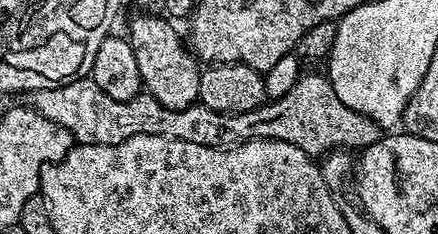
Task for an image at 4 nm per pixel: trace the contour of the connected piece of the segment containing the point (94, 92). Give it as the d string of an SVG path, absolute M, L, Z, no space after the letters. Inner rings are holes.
M302 74L297 83L283 97L267 101L259 109L234 115L220 115L215 109L194 105L175 111L159 105L148 93L140 93L133 100L112 100L99 86L89 87L89 77L77 81L77 87L63 85L59 89L43 89L31 95L31 107L43 117L63 125L77 143L122 143L136 135L171 137L179 141L195 141L208 147L236 147L252 139L287 141L311 156L321 157L338 149L364 148L382 138L378 127L363 113L347 109L324 74Z

